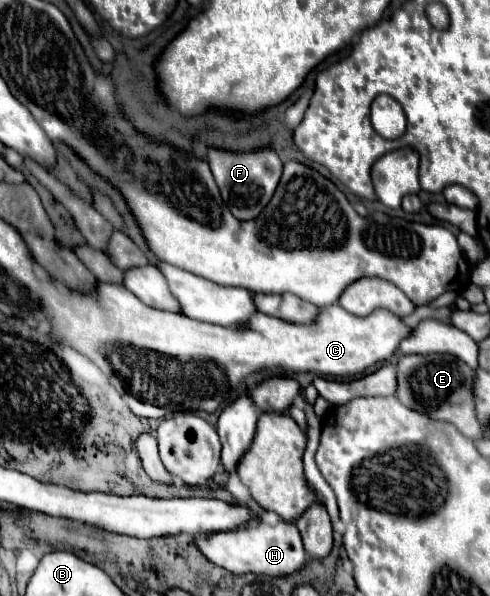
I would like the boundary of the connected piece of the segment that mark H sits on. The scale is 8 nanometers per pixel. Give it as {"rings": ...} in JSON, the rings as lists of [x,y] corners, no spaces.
{"rings":[[[280,521],[276,525],[258,523],[250,529],[214,533],[210,541],[196,541],[198,549],[218,567],[230,571],[232,575],[262,575],[262,577],[288,577],[302,571],[308,563],[308,555],[302,545],[300,531],[296,523]]]}

